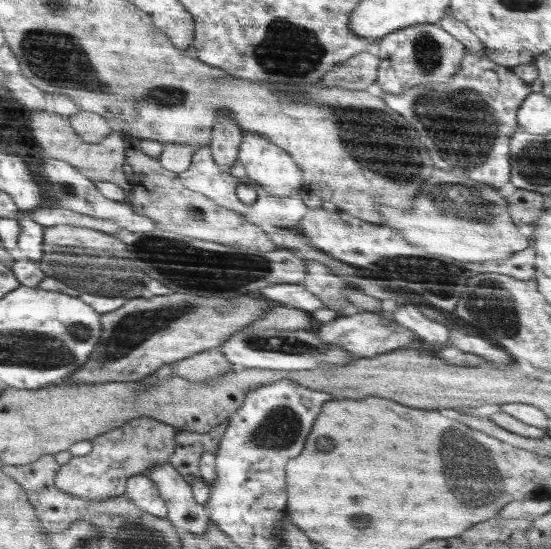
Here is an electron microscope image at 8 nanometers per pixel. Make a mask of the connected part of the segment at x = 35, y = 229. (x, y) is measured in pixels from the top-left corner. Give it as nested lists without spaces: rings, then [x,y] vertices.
[[[29,212],[19,216],[20,233],[16,241],[17,255],[31,261],[41,261],[43,252],[44,226],[37,224]]]

